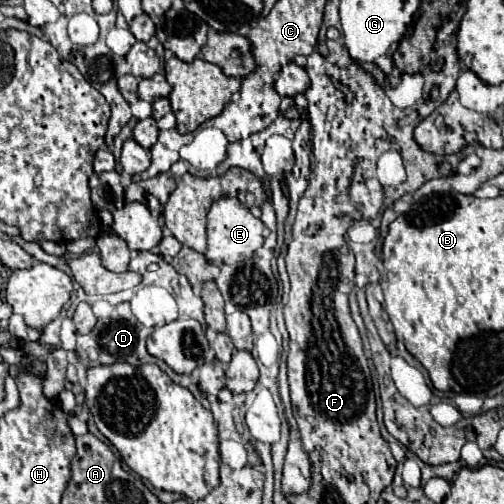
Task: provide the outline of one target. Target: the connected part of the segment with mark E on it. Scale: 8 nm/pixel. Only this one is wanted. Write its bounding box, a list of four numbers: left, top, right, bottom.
[206,197,264,263]

